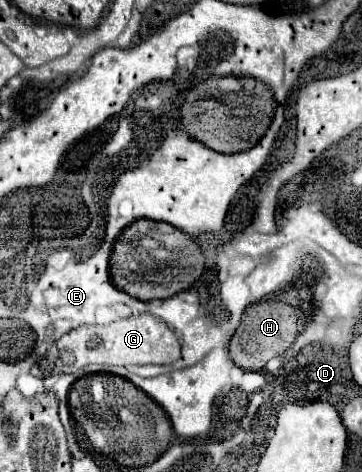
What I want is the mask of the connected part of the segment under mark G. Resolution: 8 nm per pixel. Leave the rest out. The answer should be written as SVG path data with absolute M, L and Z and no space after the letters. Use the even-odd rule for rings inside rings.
M138 315L130 319L120 319L108 325L84 325L74 329L72 333L64 335L54 343L46 343L44 340L40 345L48 357L51 373L72 373L84 365L90 363L104 363L104 365L172 365L180 359L180 341L172 333L172 329L154 319L152 315Z

